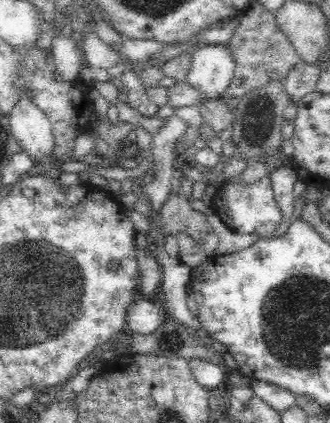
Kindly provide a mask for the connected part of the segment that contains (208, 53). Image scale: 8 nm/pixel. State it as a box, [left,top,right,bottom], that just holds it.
[188,44,235,100]

